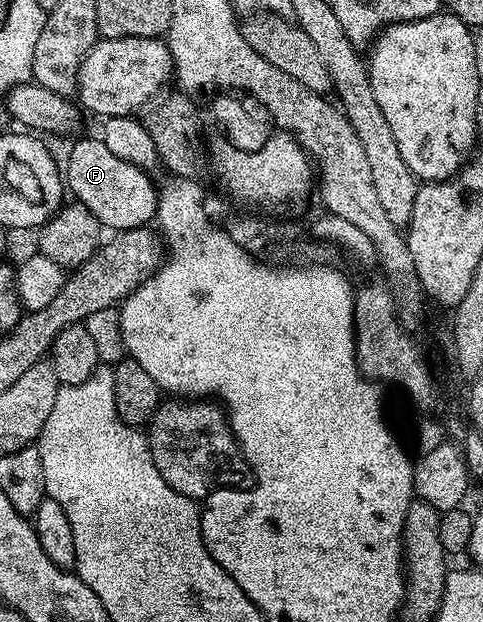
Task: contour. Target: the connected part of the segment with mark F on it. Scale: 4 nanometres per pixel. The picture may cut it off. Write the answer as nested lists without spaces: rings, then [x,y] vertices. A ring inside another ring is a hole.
[[[104,140],[77,141],[69,149],[69,162],[63,165],[63,180],[68,192],[89,208],[91,215],[109,231],[124,231],[148,226],[157,216],[158,186],[148,172],[107,151]]]

